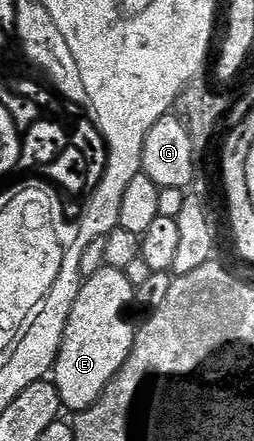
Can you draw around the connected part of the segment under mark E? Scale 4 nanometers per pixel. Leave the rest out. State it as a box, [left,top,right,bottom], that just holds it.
[53,266,136,412]

